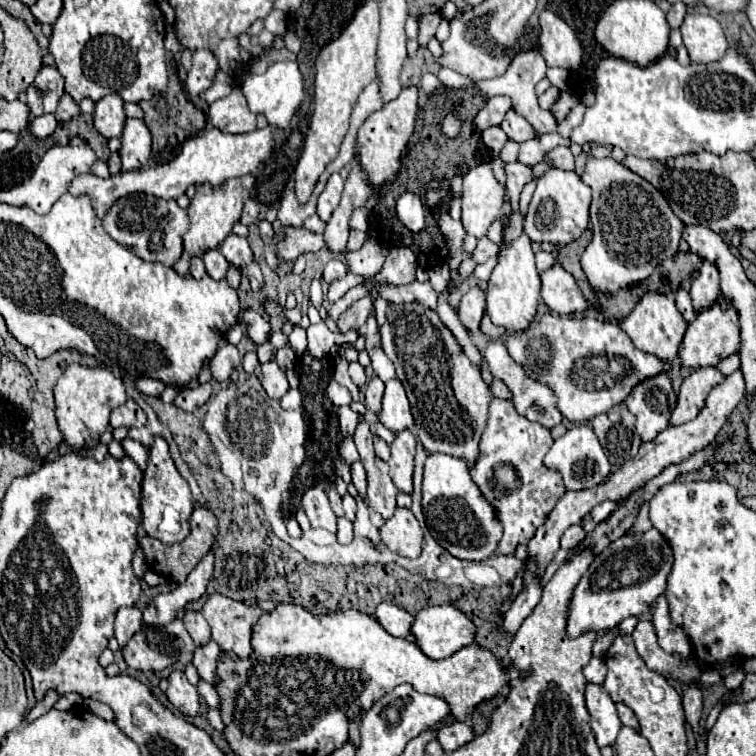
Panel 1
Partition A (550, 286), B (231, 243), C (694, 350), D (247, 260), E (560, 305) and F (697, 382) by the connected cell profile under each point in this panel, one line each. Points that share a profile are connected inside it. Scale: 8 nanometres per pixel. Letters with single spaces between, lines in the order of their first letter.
A E
B D
C
F

